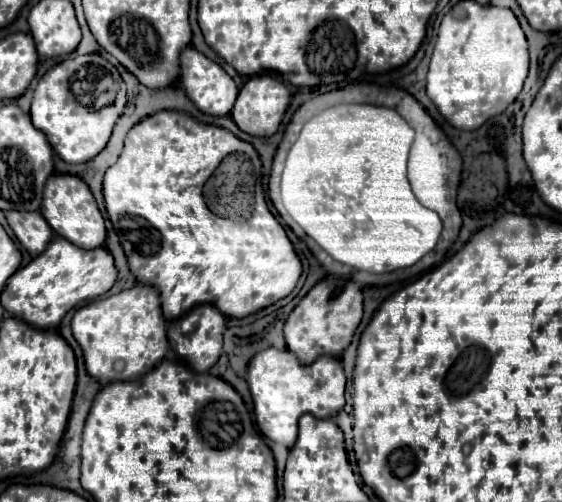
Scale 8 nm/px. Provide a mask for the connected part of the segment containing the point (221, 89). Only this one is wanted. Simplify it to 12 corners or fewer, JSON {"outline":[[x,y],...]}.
{"outline":[[193,46],[181,52],[181,84],[205,114],[227,116],[233,78]]}

